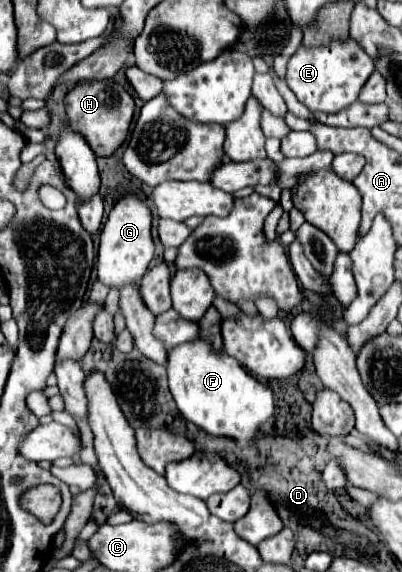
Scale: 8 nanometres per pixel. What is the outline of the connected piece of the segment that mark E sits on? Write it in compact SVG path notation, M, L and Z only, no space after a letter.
M332 42L324 48L298 48L298 52L288 60L286 84L296 94L296 98L308 110L338 112L356 102L360 86L368 80L374 70L374 60L354 42Z

